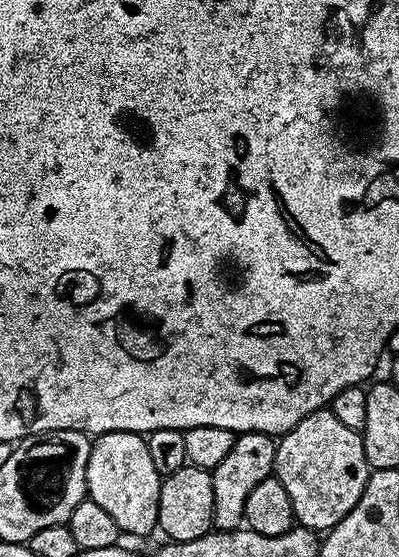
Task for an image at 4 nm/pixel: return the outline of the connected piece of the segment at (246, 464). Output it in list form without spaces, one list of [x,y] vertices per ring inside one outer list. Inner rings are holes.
[[[245,431],[237,434],[234,446],[212,473],[214,481],[214,517],[212,525],[218,531],[239,531],[244,523],[246,501],[262,481],[273,474],[276,465],[277,440],[266,433]]]

